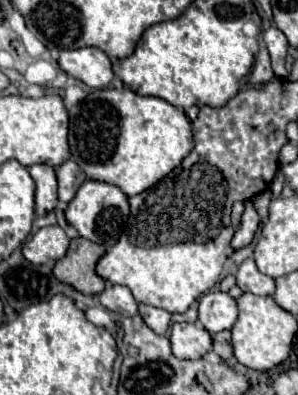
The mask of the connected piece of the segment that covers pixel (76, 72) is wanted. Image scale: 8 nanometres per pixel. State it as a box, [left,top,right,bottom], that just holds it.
[58,48,114,88]

